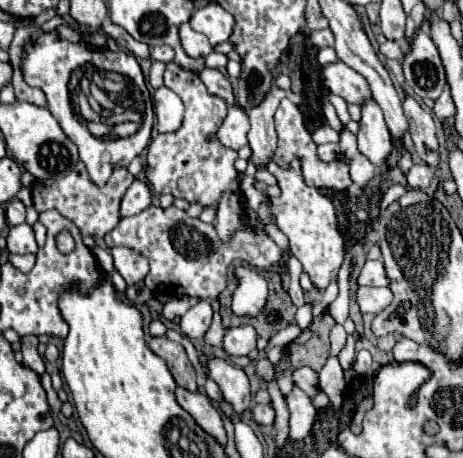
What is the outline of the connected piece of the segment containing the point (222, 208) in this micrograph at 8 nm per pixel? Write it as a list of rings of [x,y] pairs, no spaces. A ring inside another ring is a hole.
[[[174,61],[168,63],[164,73],[164,85],[170,87],[184,103],[186,115],[182,127],[168,135],[156,135],[146,153],[146,181],[152,185],[154,193],[170,193],[174,199],[186,199],[188,203],[200,203],[202,207],[218,205],[214,229],[218,237],[226,243],[234,235],[234,231],[244,231],[246,223],[242,215],[246,213],[246,201],[240,191],[240,173],[234,169],[238,153],[224,147],[216,139],[216,129],[226,117],[226,103],[210,95],[204,83],[196,73],[178,67]]]

